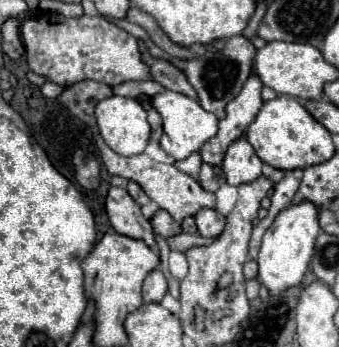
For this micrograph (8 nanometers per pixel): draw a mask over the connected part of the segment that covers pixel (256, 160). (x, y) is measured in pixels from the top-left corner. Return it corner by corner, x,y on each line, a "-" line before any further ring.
245,136
237,138
225,154
223,160
223,170
227,176
227,184
239,186
239,184
247,184
253,182
255,178
261,176
261,158
255,154
253,146
247,142

